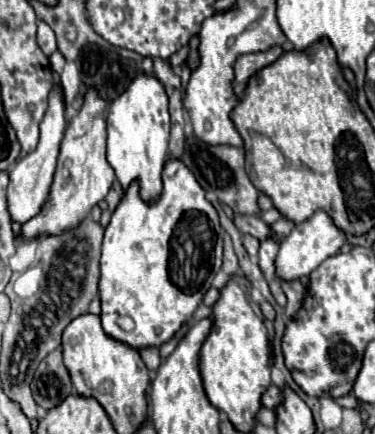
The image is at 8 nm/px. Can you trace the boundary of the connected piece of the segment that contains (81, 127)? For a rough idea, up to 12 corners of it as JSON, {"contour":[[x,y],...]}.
{"contour":[[88,89],[20,241],[76,229],[108,193],[106,103]]}

